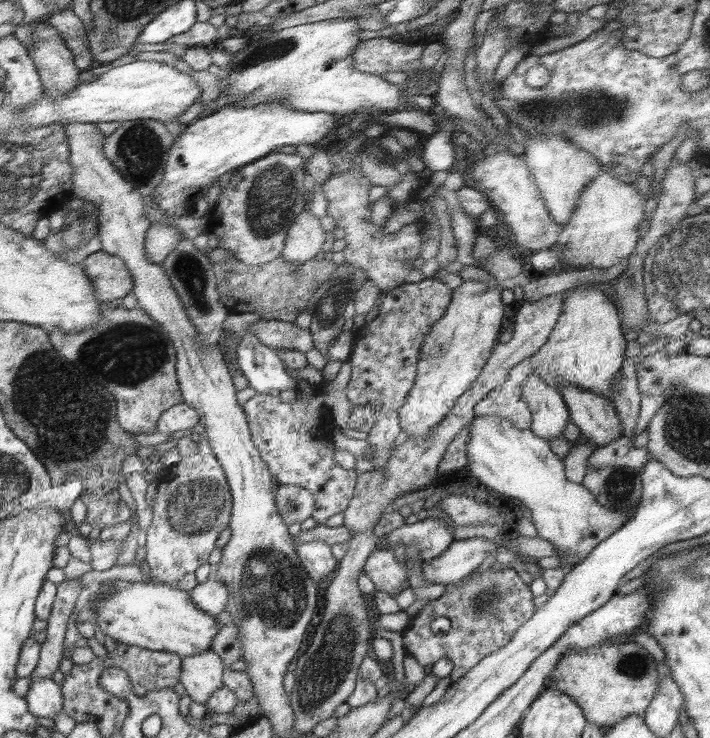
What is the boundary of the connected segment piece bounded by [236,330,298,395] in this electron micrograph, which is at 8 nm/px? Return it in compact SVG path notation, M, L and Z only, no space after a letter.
M251 330L240 333L236 349L242 374L257 394L269 394L272 390L298 390L298 381L288 375L285 365L278 357L277 349L262 344Z

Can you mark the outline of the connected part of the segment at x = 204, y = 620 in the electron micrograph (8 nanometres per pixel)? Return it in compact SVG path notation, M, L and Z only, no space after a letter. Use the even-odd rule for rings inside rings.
M110 582L112 589L102 593L98 599L94 599L93 609L96 611L95 626L100 626L105 635L113 638L115 642L126 643L139 648L152 651L176 653L183 659L196 656L212 649L212 640L220 632L222 624L218 623L214 616L204 612L191 600L190 592L180 590L171 584L156 584L143 582Z

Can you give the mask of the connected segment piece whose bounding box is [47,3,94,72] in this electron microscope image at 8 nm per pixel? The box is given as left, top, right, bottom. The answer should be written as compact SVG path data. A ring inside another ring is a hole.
M72 3L65 8L53 12L47 21L59 30L64 41L67 42L68 49L74 56L74 64L78 70L88 71L94 62L88 40L86 40L86 31L80 18L74 13Z

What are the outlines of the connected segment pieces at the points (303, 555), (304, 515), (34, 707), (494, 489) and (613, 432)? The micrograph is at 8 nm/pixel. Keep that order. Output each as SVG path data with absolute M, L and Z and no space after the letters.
M320 541L297 544L297 552L304 569L314 582L321 582L335 573L338 560L332 555L332 548Z
M291 484L278 485L275 489L279 513L288 526L302 523L314 516L316 508L315 495L307 488Z
M45 676L34 680L25 696L30 711L37 717L55 718L63 713L63 691Z
M475 415L469 428L468 472L493 494L519 499L530 509L537 537L554 544L562 563L560 568L580 564L634 516L638 506L608 509L585 485L569 481L564 461L552 451L548 441L532 429L516 428L512 421L490 415Z
M575 384L559 386L558 391L568 403L572 422L594 446L606 446L621 437L622 421L609 399Z

